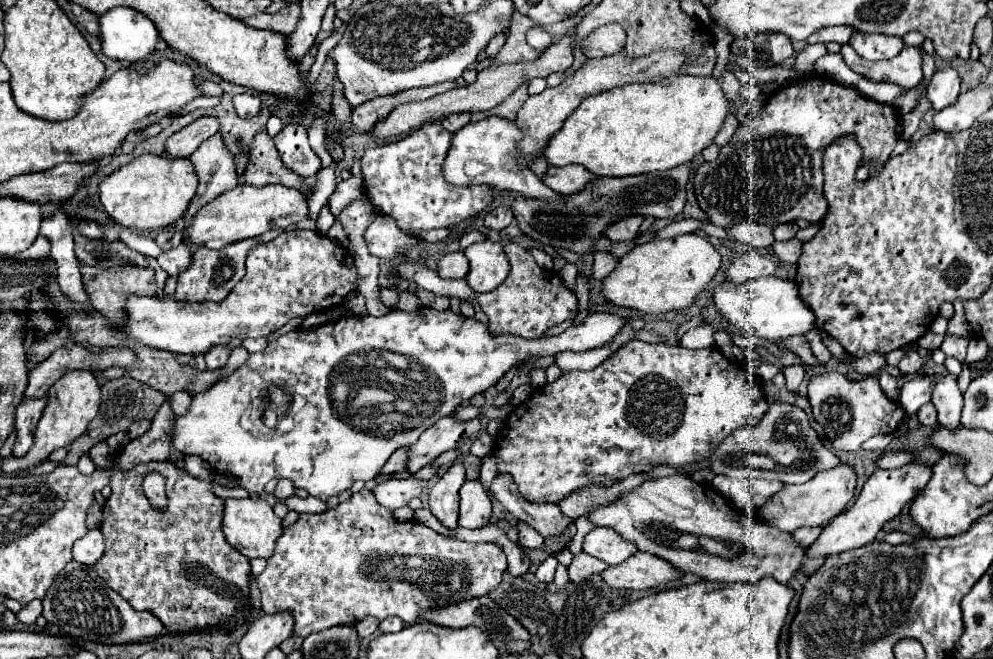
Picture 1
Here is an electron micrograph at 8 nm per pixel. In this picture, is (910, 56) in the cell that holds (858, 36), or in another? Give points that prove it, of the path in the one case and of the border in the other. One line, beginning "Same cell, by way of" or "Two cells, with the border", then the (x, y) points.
Two cells, with the border (848, 44), (856, 51), (856, 54), (859, 54), (867, 61), (882, 61), (896, 57), (903, 50), (904, 46)

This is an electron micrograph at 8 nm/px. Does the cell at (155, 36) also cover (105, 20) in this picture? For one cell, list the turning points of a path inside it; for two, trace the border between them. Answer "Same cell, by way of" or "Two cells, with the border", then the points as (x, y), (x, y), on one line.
Same cell, by way of (140, 30)

